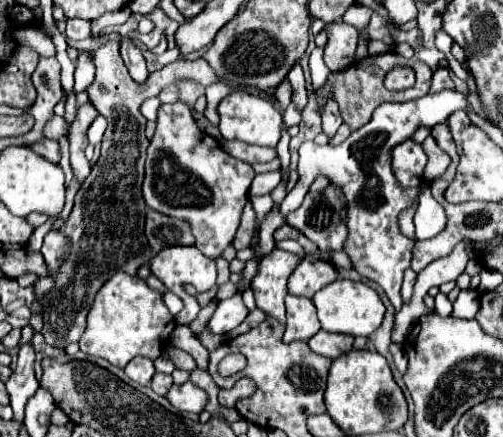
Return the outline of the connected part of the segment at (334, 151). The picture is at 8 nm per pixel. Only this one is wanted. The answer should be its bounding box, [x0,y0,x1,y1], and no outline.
[279,90,466,312]

